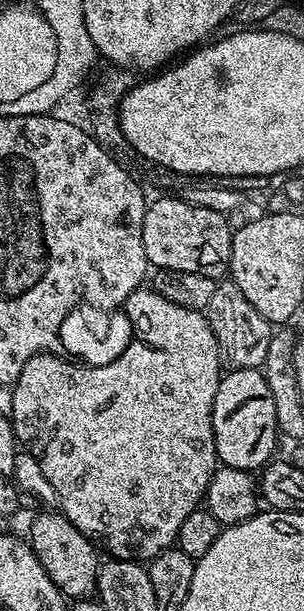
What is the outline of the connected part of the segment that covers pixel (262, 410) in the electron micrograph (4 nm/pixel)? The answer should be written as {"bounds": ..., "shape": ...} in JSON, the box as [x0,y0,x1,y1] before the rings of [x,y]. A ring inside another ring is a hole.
{"bounds":[213,367,280,473],"shape":[[[257,367],[225,372],[220,378],[213,401],[213,439],[219,462],[226,467],[251,473],[257,472],[275,458],[274,446],[280,440],[276,421],[276,401],[272,401],[272,389],[268,389],[266,376]]]}

